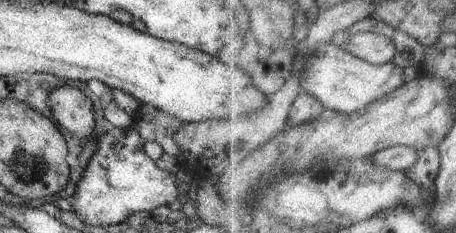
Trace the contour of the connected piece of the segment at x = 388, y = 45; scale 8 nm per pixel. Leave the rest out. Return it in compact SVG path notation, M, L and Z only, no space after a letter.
M360 32L351 35L344 48L358 58L373 64L392 62L397 54L396 42L391 37L376 32Z

